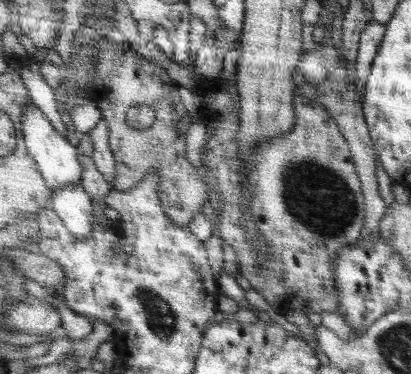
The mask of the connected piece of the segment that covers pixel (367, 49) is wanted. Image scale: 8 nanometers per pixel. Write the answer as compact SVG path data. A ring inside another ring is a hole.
M370 20L359 38L359 49L357 52L355 68L355 85L359 88L360 103L365 91L367 76L371 71L374 58L381 47L385 35L385 25L374 20Z

